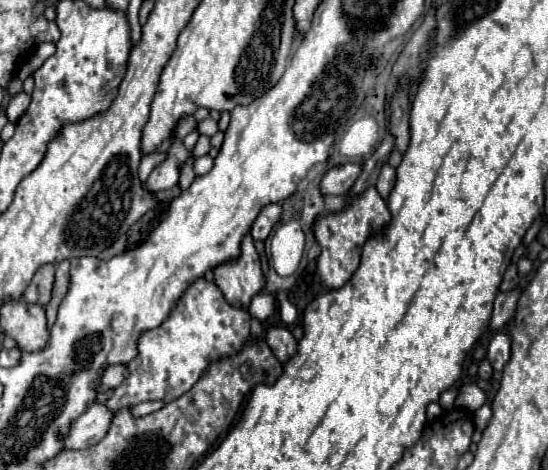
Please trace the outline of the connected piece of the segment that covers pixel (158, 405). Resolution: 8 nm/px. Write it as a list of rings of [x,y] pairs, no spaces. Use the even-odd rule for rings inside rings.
[[[144,401],[144,403],[134,405],[134,407],[132,407],[132,413],[134,413],[136,417],[140,417],[140,415],[148,415],[148,413],[154,413],[154,411],[162,409],[164,405],[166,405],[164,401]]]

